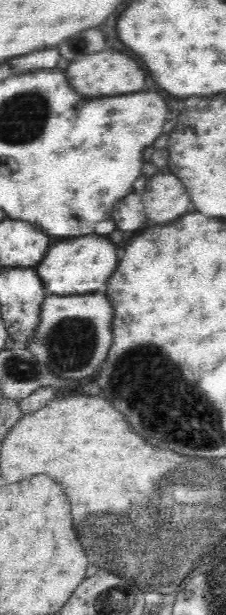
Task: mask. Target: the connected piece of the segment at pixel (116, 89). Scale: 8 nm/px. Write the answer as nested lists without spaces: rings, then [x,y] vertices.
[[[101,51],[95,55],[81,55],[77,57],[69,67],[67,67],[67,83],[71,89],[75,89],[79,95],[87,97],[109,97],[109,95],[125,95],[125,93],[135,93],[145,87],[145,73],[133,61],[131,57],[123,53],[111,53],[111,51]]]

